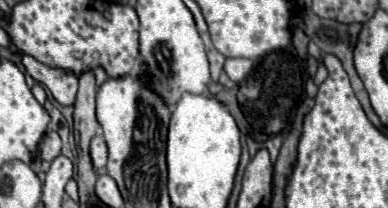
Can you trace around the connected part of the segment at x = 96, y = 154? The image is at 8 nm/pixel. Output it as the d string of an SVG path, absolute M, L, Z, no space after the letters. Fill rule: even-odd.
M97 132L97 136L91 140L91 160L93 160L95 170L99 170L107 164L107 144L105 144L101 132Z

